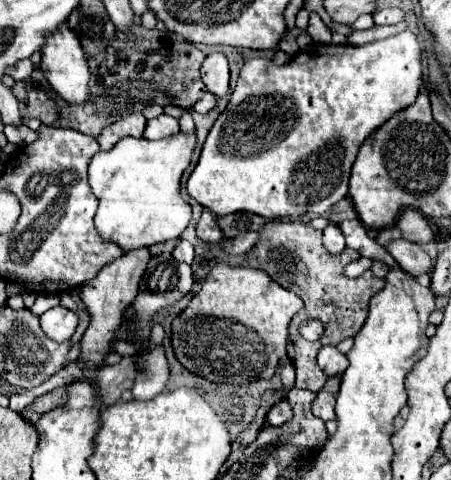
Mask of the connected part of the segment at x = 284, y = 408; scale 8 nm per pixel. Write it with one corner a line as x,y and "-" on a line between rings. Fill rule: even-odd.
286,397
280,399
276,405
272,405
272,409
270,409
268,415
266,415
266,421
268,421
270,425
276,425
276,427
288,423
290,419
292,419
292,407
290,407
290,403
288,403

